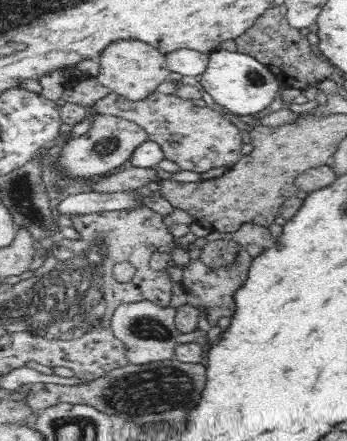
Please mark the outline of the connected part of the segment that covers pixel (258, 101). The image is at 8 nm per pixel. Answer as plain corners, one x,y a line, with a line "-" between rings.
220,48
209,55
205,72
201,74
200,88
213,98
215,104
248,119
272,103
281,82
275,72
267,68
258,57
250,53
231,52

